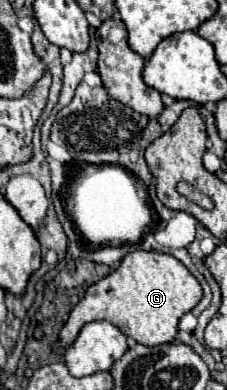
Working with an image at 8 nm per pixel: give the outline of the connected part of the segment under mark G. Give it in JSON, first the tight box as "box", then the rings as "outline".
{"box":[56,250,204,350],"outline":[[[134,250],[124,256],[120,266],[112,274],[86,290],[84,300],[80,300],[70,312],[70,318],[60,332],[60,342],[56,344],[56,350],[72,344],[80,330],[96,320],[112,322],[130,340],[144,346],[172,344],[178,334],[180,318],[190,312],[202,300],[202,296],[204,294],[200,282],[180,260],[162,252]]]}

